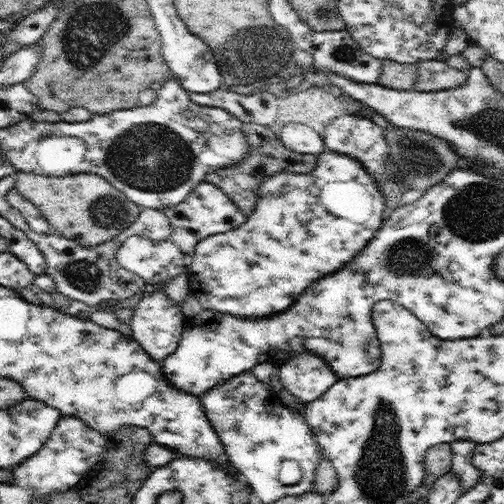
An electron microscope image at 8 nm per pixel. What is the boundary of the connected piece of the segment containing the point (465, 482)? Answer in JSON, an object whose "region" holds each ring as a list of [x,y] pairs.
{"region":[[[455,440],[450,443],[452,449],[453,473],[458,477],[461,488],[472,488],[480,478],[481,472],[473,463],[473,454],[477,443],[473,440]]]}

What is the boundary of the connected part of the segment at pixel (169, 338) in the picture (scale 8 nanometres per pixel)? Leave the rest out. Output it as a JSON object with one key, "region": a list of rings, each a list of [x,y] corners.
{"region":[[[162,286],[144,294],[133,311],[134,314],[132,314],[129,324],[132,331],[131,338],[140,344],[148,356],[151,356],[155,361],[163,361],[178,348],[182,337],[187,319],[182,313],[181,306],[177,306],[166,296],[166,291]]]}

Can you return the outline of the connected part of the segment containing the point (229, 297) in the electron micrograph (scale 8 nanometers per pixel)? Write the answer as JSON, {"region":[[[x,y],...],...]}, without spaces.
{"region":[[[325,148],[318,155],[316,168],[312,172],[308,174],[279,172],[269,176],[260,185],[256,206],[244,221],[244,224],[228,232],[221,232],[199,240],[199,243],[195,246],[194,258],[187,272],[190,295],[196,298],[205,310],[231,314],[235,317],[255,319],[284,312],[284,310],[288,310],[296,302],[296,298],[304,292],[306,286],[310,286],[312,282],[316,282],[316,280],[320,280],[320,278],[324,278],[324,276],[328,276],[332,272],[340,271],[340,268],[344,268],[344,265],[347,265],[355,256],[362,252],[362,249],[376,236],[376,233],[383,225],[383,214],[386,207],[385,196],[382,194],[381,188],[359,160],[350,155]]]}

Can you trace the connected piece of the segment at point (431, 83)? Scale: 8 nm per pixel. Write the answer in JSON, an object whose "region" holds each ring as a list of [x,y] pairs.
{"region":[[[438,59],[417,63],[418,76],[413,89],[418,92],[452,90],[467,83],[468,71],[462,71],[440,62]]]}

